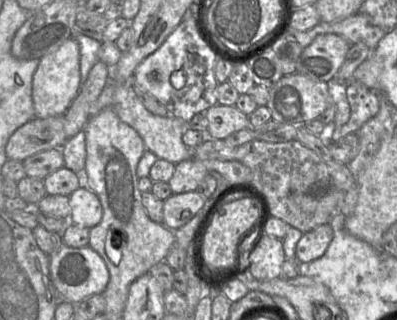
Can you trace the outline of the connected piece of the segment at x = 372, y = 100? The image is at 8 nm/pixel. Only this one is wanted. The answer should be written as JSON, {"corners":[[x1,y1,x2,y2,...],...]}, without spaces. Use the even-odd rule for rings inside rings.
{"corners":[[354,80,346,83,346,98,350,106,350,118,346,124,336,126,332,134,333,141,357,132,380,108,379,93]]}

